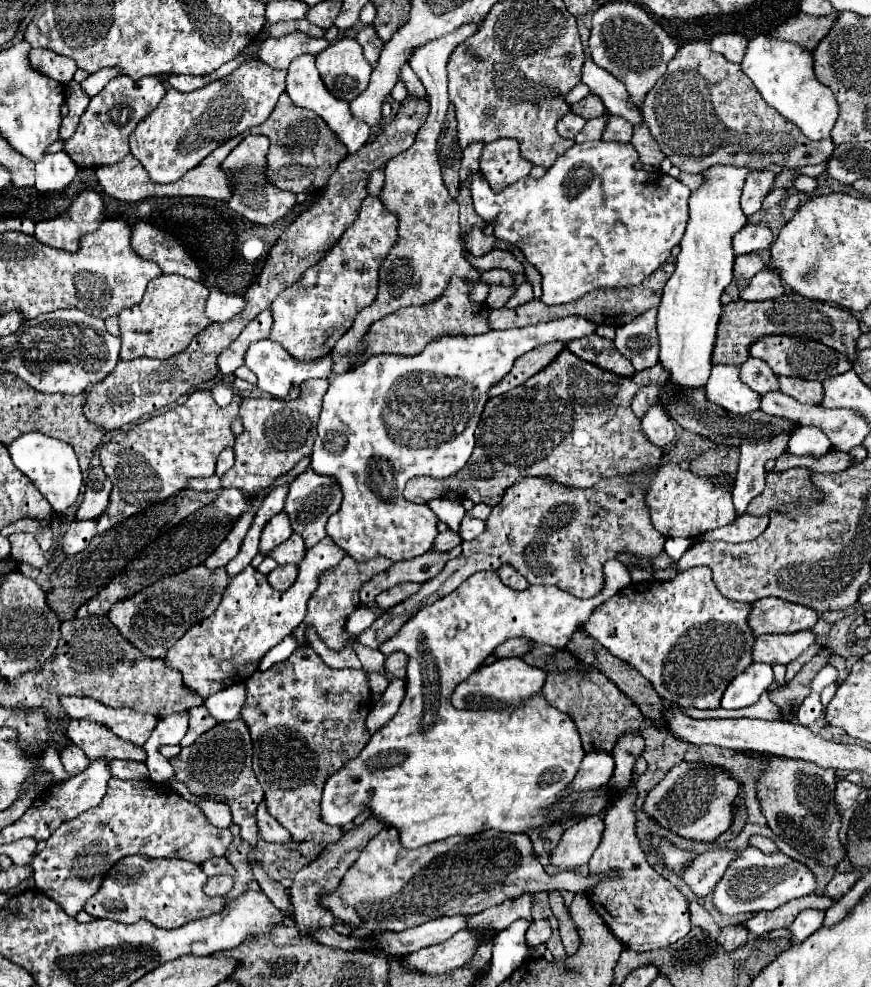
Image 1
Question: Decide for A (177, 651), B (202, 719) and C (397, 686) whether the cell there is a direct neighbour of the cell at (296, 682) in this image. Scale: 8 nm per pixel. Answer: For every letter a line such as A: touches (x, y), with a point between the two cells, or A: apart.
A: touches (250, 675)
B: apart
C: touches (366, 719)

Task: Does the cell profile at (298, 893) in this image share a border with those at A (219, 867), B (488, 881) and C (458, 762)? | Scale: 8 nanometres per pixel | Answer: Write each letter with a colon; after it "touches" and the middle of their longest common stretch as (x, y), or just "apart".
A: apart
B: touches (343, 877)
C: touches (378, 821)

